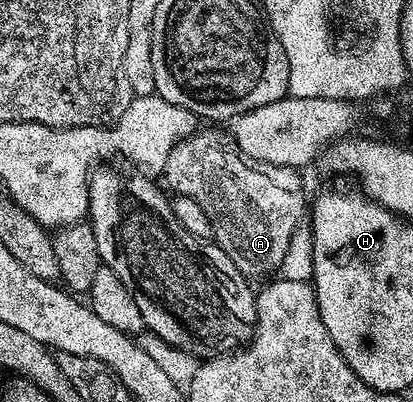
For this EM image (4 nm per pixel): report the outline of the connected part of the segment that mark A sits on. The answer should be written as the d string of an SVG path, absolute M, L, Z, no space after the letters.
M199 130L168 154L165 176L165 187L171 193L192 198L206 211L213 243L232 258L243 276L269 277L281 269L288 242L308 208L308 196L306 200L301 175L295 169L244 154L233 135Z

